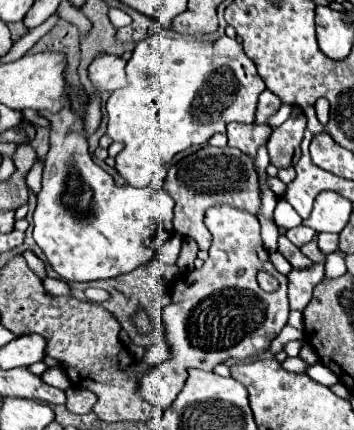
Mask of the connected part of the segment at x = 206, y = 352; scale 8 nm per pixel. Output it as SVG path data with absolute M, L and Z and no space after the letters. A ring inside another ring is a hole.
M214 205L206 211L204 225L212 233L208 259L200 269L180 275L174 281L172 303L162 311L172 359L150 369L140 383L140 395L162 411L168 409L182 391L188 369L212 371L214 365L228 357L248 359L266 351L288 323L288 281L274 269L262 245L258 219L230 205ZM260 269L272 273L280 281L278 291L266 293L258 287L256 273Z

